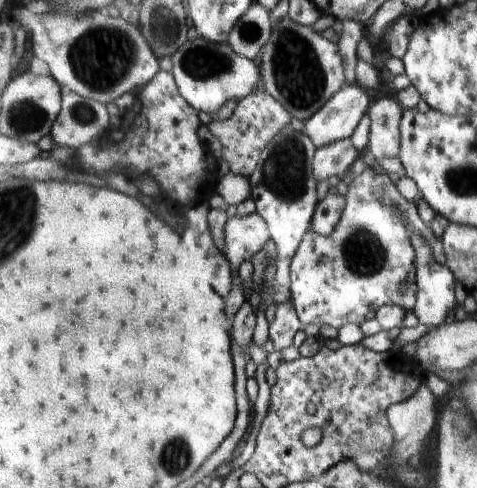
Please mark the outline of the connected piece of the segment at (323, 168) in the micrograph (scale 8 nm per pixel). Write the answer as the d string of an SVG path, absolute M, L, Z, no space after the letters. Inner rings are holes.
M341 140L337 144L317 150L313 172L317 180L327 180L331 176L337 176L341 180L343 176L349 174L349 168L357 158L361 158L361 154L355 148L353 140Z

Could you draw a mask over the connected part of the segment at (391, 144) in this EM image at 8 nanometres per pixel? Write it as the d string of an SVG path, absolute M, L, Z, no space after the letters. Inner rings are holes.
M377 98L369 108L371 122L371 144L369 152L373 158L399 158L401 154L401 124L405 108L399 100Z

